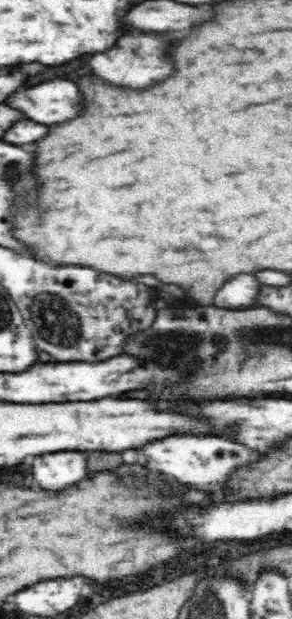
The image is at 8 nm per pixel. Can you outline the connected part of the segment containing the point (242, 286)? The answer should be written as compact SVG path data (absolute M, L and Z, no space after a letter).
M240 273L222 285L222 289L213 299L213 305L229 310L254 308L258 293L260 293L258 279L250 273Z

